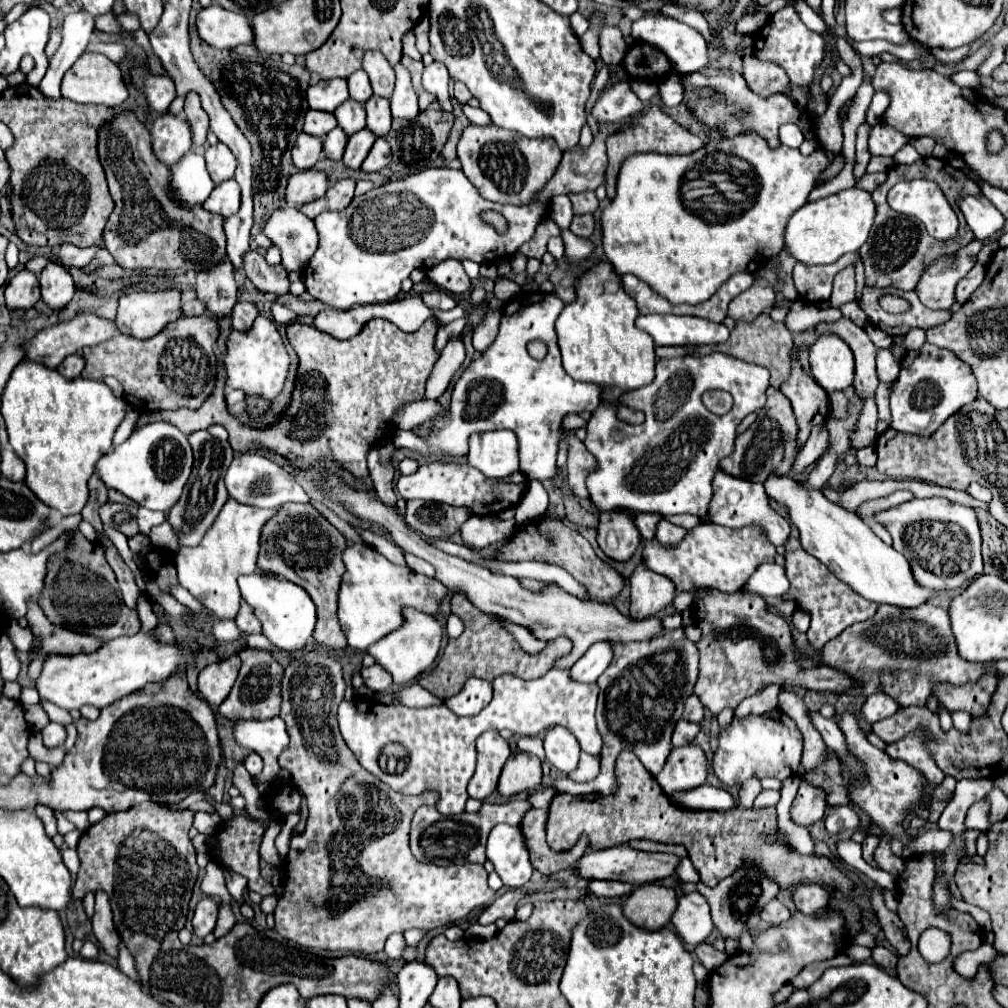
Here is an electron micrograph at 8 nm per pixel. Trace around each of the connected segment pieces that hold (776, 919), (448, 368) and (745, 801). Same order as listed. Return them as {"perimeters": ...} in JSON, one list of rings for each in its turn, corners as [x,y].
{"perimeters":[[[[777,899],[769,901],[769,903],[765,905],[765,909],[761,911],[761,919],[763,919],[765,923],[773,925],[773,927],[789,921],[789,917],[791,917],[791,911],[789,911],[783,903],[779,903]]],[[[461,337],[451,339],[447,343],[447,347],[443,349],[441,357],[437,359],[431,377],[427,379],[427,391],[425,391],[425,399],[439,399],[439,395],[447,389],[449,381],[453,379],[455,371],[461,367],[465,359],[465,347]]],[[[751,778],[742,783],[739,790],[739,802],[745,807],[753,805],[757,795],[762,791],[758,779]]]]}

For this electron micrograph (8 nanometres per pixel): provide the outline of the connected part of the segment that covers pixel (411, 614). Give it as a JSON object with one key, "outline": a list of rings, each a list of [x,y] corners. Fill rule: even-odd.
{"outline":[[[407,609],[405,611],[405,625],[389,635],[385,635],[381,641],[377,641],[375,645],[371,645],[367,649],[367,653],[371,657],[375,657],[375,661],[389,671],[389,675],[393,677],[393,683],[399,687],[409,685],[411,681],[415,681],[421,673],[425,673],[427,669],[431,669],[433,661],[437,659],[439,647],[441,647],[441,639],[443,639],[443,627],[439,625],[437,619],[419,613],[415,609]]]}

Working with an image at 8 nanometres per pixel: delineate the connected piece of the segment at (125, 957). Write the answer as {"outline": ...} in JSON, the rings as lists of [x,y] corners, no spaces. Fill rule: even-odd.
{"outline":[[[123,939],[119,941],[117,965],[119,965],[119,969],[121,969],[121,971],[125,971],[131,979],[137,979],[137,981],[139,981],[139,977],[137,977],[137,973],[135,973],[135,963],[133,963],[133,957],[127,953],[127,947],[125,947],[125,941],[123,941]]]}

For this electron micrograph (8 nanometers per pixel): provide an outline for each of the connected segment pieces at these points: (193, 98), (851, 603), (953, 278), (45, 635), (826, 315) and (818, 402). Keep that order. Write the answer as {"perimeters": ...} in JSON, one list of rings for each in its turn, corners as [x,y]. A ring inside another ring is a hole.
{"perimeters":[[[[189,91],[185,97],[185,115],[191,123],[193,129],[193,141],[195,145],[203,145],[207,141],[207,131],[209,131],[209,117],[205,109],[201,107],[201,99],[197,93]]],[[[795,527],[791,529],[785,549],[787,549],[785,573],[791,581],[791,589],[785,595],[785,599],[793,599],[795,603],[801,605],[803,611],[807,611],[811,615],[811,629],[807,631],[807,635],[809,635],[809,645],[813,649],[821,649],[829,639],[837,637],[845,627],[873,617],[873,613],[877,611],[877,605],[867,601],[859,593],[853,593],[853,589],[849,589],[849,585],[845,585],[841,579],[837,579],[833,575],[831,569],[827,569],[827,565],[813,563],[813,557],[801,547],[799,533]]],[[[973,239],[965,249],[957,251],[955,255],[939,257],[937,261],[933,261],[915,287],[921,303],[929,309],[949,309],[955,303],[957,283],[975,265],[981,247],[983,243]]],[[[39,605],[29,607],[27,621],[29,621],[29,629],[41,637],[43,649],[49,653],[65,653],[65,655],[93,653],[103,645],[103,641],[93,635],[73,633],[61,625],[53,625],[45,617],[45,613],[41,613]]],[[[795,299],[789,307],[785,325],[789,327],[791,333],[797,331],[805,331],[809,327],[813,327],[819,321],[833,321],[833,319],[841,319],[843,317],[838,308],[827,307],[827,309],[819,309],[817,305],[803,301],[803,299]]],[[[793,345],[793,353],[791,353],[793,373],[791,373],[789,381],[785,381],[785,385],[781,385],[781,391],[793,403],[793,411],[795,411],[797,425],[799,425],[797,443],[799,443],[799,447],[803,447],[817,417],[819,417],[819,423],[825,423],[829,419],[829,395],[815,383],[814,379],[803,373],[799,363],[795,361],[795,347],[797,345]]]]}

